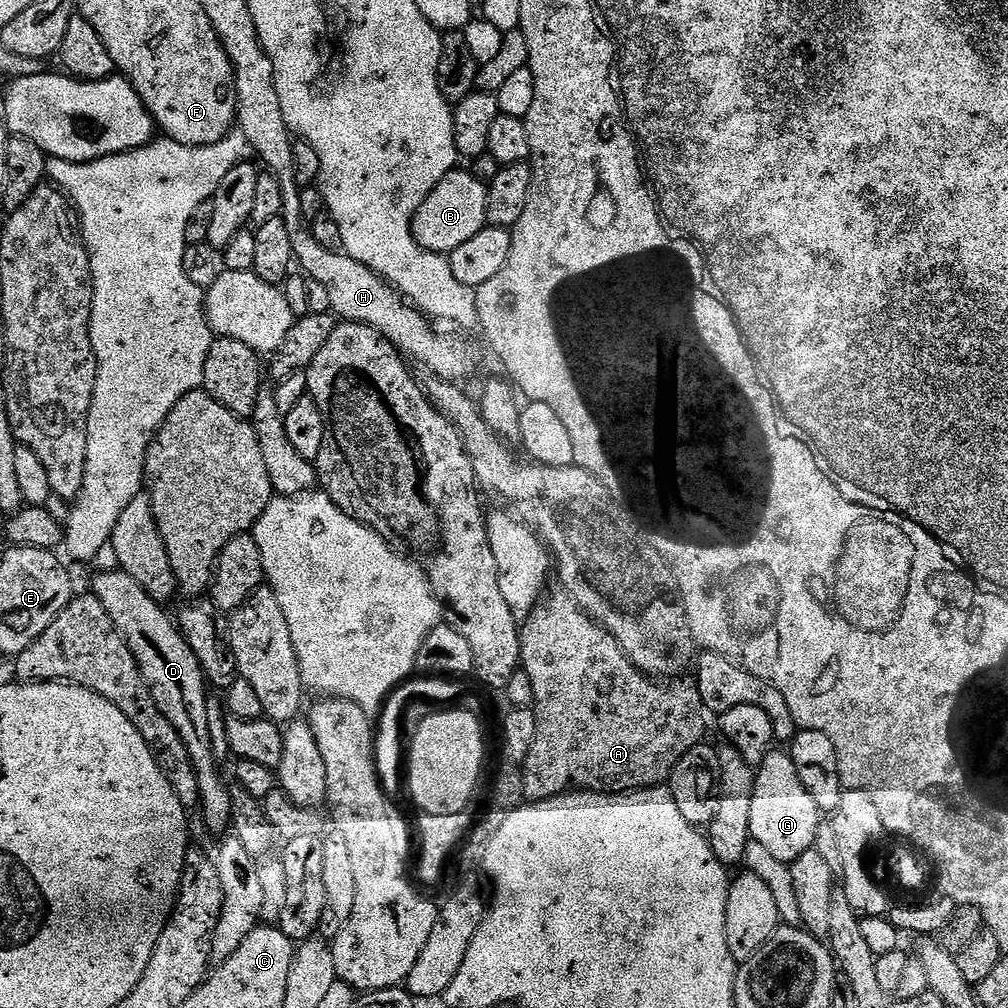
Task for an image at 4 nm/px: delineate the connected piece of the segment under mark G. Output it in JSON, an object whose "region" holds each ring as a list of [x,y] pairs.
{"region":[[[769,751],[764,761],[755,769],[756,785],[750,802],[750,830],[752,839],[762,842],[762,846],[767,852],[774,854],[778,862],[790,866],[799,856],[806,854],[806,850],[813,848],[816,831],[822,823],[822,813],[814,798],[810,798],[810,790],[802,786],[802,778],[798,778],[798,770],[794,770],[791,755],[787,751],[776,751]]]}

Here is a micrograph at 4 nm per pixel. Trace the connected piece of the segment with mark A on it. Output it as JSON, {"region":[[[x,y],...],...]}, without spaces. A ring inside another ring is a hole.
{"region":[[[557,590],[552,597],[550,596],[532,612],[531,616],[523,621],[520,629],[520,668],[526,674],[530,674],[530,682],[534,686],[534,698],[536,699],[534,705],[536,737],[530,746],[528,757],[522,762],[524,773],[522,786],[524,787],[525,801],[549,800],[555,796],[563,796],[577,790],[581,792],[633,794],[632,792],[638,791],[639,788],[655,790],[667,785],[672,779],[674,766],[678,766],[681,758],[705,739],[704,716],[706,717],[706,709],[700,697],[700,691],[697,690],[695,683],[688,678],[676,678],[671,682],[661,682],[659,679],[647,676],[645,672],[640,672],[630,662],[630,658],[624,653],[619,642],[603,626],[596,623],[592,617],[580,611],[579,606],[572,601],[567,592]]]}

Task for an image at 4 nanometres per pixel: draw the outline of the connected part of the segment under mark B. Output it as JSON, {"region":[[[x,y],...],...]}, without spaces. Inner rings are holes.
{"region":[[[454,170],[430,190],[426,202],[418,206],[418,210],[412,219],[412,233],[422,246],[431,252],[441,254],[451,254],[462,246],[462,242],[467,242],[469,238],[474,238],[478,230],[482,230],[488,224],[488,186],[485,181],[473,176],[471,171]]]}

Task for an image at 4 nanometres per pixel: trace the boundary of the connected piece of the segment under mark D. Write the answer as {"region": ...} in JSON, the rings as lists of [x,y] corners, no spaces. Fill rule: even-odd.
{"region":[[[117,570],[101,572],[93,577],[91,595],[96,596],[98,602],[106,606],[106,614],[114,618],[122,638],[130,646],[150,686],[150,694],[154,694],[154,702],[158,702],[158,710],[162,710],[162,714],[170,718],[170,726],[174,726],[182,742],[186,742],[186,750],[198,774],[200,808],[203,820],[208,823],[209,832],[227,833],[232,823],[232,793],[229,785],[224,785],[224,780],[220,777],[221,769],[212,756],[210,726],[206,726],[209,693],[204,692],[204,671],[200,669],[198,658],[194,658],[194,650],[190,650],[190,646],[184,641],[173,617],[171,620],[160,609],[163,608],[161,601],[146,594],[146,590],[142,590],[142,586],[138,586],[138,582],[130,578],[130,574]]]}

